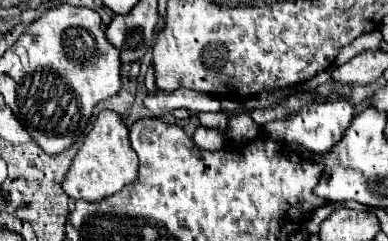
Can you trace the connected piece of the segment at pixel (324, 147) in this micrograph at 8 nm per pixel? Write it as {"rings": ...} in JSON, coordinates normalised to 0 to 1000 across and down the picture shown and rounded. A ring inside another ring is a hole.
{"rings":[[[861,415],[861,423],[804,423],[778,440],[768,465],[742,473],[727,498],[711,506],[691,506],[680,523],[686,556],[711,581],[711,589],[732,589],[732,598],[773,598],[789,622],[809,631],[809,639],[835,639],[845,631],[892,548],[892,531],[902,523],[902,498],[912,481],[918,440],[897,415]]]}

